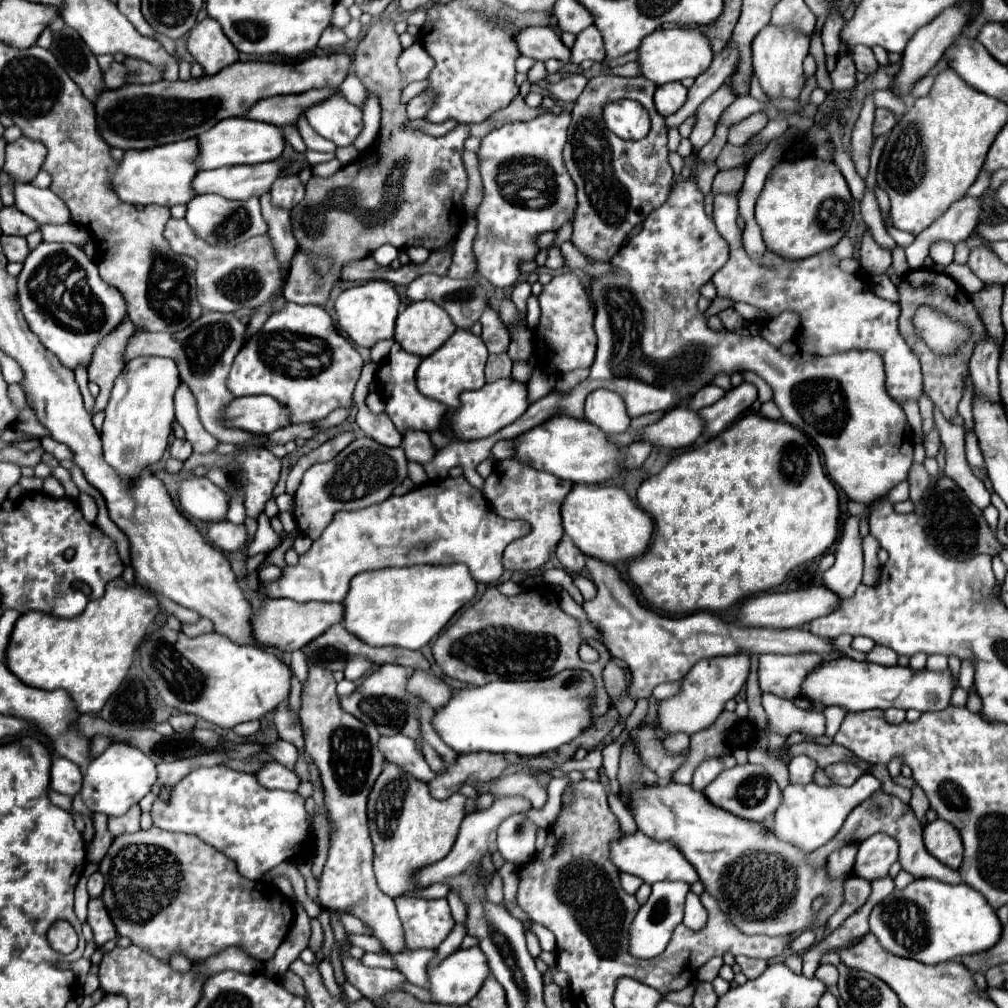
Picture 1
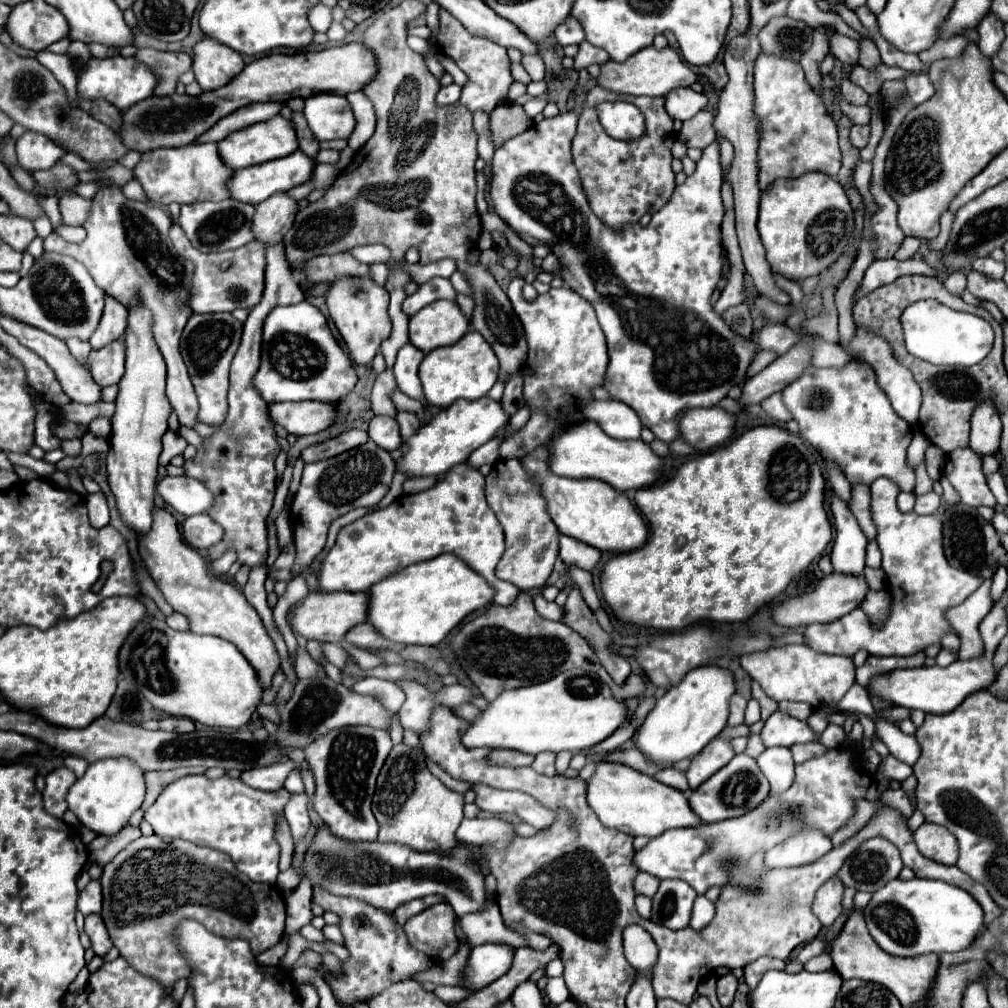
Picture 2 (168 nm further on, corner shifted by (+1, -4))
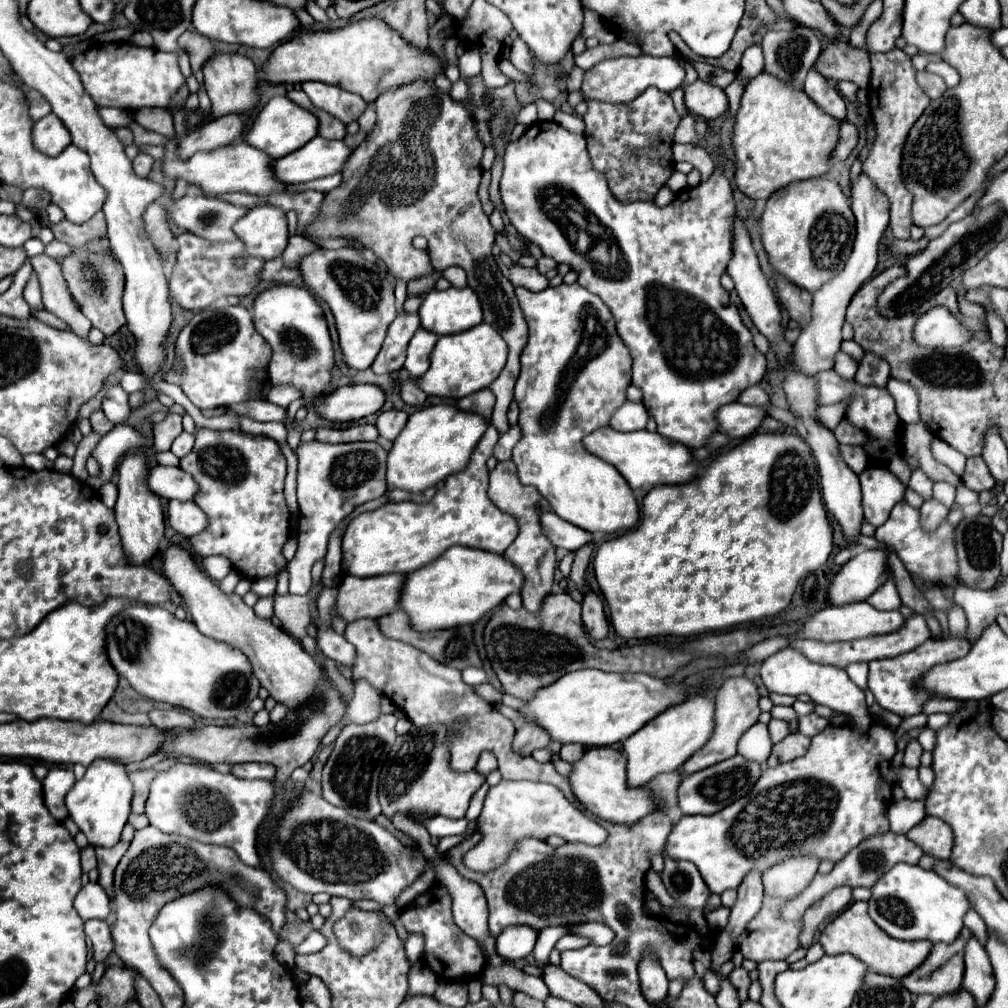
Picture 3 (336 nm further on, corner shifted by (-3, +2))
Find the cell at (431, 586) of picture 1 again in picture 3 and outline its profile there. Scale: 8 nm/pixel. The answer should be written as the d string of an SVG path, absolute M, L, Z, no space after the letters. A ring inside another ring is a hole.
M452 546L434 562L410 572L400 590L400 608L410 618L410 626L416 632L450 630L466 624L474 624L490 610L498 608L512 592L520 592L524 576L502 560L500 554Z

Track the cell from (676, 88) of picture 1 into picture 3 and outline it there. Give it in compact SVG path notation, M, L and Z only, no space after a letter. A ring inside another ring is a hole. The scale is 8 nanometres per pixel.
M696 80L694 84L684 84L682 90L684 90L684 104L688 112L704 120L714 120L722 116L728 108L728 98L724 90L708 82Z

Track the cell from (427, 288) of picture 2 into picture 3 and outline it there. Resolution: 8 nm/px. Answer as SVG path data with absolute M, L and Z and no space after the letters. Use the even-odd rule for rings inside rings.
M402 312L394 318L394 322L388 326L386 340L382 344L382 350L378 352L374 364L370 366L376 374L396 372L402 368L406 358L406 344L414 336L414 332L420 328L418 314Z

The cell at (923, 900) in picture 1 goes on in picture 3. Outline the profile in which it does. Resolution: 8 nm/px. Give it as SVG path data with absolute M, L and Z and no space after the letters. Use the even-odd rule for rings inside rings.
M896 864L886 876L872 888L872 898L868 900L870 918L896 940L930 940L930 942L954 942L964 928L964 916L972 908L966 892L952 886L948 880L938 876L934 870L924 870L920 866Z

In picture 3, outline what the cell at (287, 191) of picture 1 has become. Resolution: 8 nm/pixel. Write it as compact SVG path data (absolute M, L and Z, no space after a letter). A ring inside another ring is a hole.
M272 204L256 206L236 222L234 232L238 240L246 244L250 256L272 260L280 256L288 244L286 212Z

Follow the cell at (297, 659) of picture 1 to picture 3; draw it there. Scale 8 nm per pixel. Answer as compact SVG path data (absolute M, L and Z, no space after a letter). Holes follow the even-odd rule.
M316 440L298 448L298 550L288 562L290 594L308 594L312 578L310 568L326 556L332 530L354 512L356 506L380 498L386 492L386 458L388 452L378 442L320 444Z

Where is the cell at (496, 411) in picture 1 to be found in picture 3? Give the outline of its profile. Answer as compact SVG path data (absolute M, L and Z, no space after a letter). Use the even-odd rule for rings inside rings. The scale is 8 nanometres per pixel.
M436 404L414 412L400 436L394 440L394 448L388 452L386 480L390 488L404 488L410 492L422 492L450 474L462 472L468 466L472 448L480 442L488 428L488 420L478 412L462 412L458 406Z

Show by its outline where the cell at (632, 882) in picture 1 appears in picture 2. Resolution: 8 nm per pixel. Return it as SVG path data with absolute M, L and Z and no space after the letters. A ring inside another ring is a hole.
M640 872L636 876L636 880L634 880L634 890L638 894L644 894L644 896L652 898L652 894L656 894L656 890L658 890L658 884L660 884L660 880L656 876L646 874L646 872Z

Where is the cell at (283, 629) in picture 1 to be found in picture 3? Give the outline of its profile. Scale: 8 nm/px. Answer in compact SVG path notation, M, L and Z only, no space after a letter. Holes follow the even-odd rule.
M344 576L336 596L336 616L344 622L360 618L380 618L396 610L400 584L404 576L376 576L376 578L354 578Z

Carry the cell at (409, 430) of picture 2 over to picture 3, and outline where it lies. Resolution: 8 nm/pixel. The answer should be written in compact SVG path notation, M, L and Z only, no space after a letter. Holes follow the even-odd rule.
M414 378L402 382L402 400L404 400L406 404L410 404L410 406L420 406L420 404L424 404L426 394L420 392L420 388L416 388Z

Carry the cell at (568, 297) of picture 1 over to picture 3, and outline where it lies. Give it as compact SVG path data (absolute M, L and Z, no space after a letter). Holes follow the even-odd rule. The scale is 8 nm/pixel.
M560 284L542 292L530 292L516 286L516 298L528 322L528 344L522 352L522 370L516 382L514 398L520 406L522 438L514 448L512 460L516 460L518 478L522 484L532 484L548 500L552 512L562 520L586 530L586 532L628 532L638 526L640 512L636 498L628 482L620 472L604 460L588 454L582 448L582 438L596 428L608 426L612 412L626 400L626 388L630 386L630 354L624 342L618 338L612 314L608 306L580 284Z

